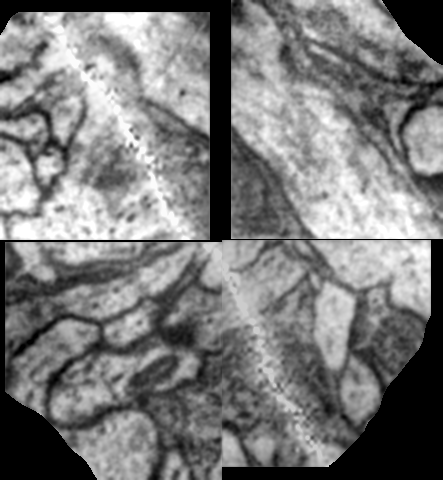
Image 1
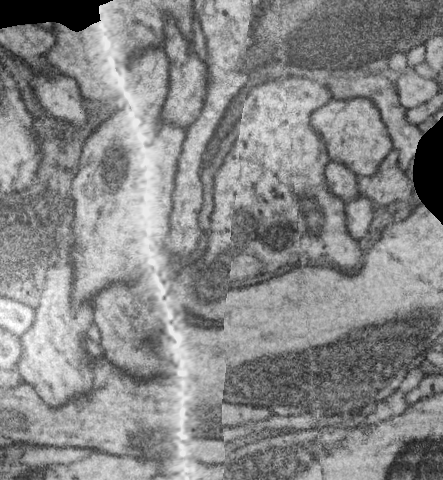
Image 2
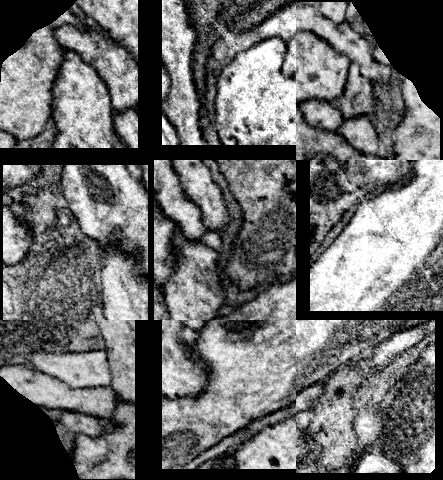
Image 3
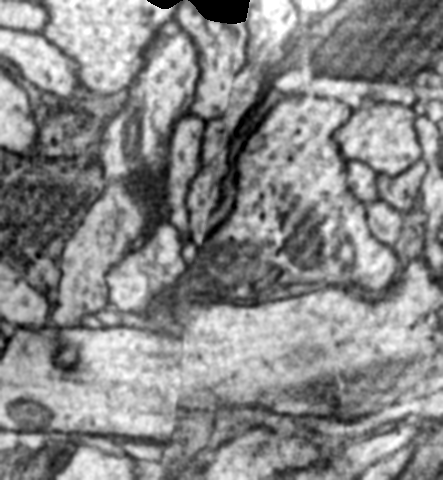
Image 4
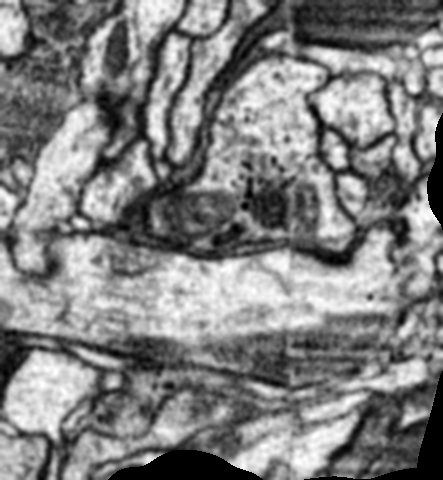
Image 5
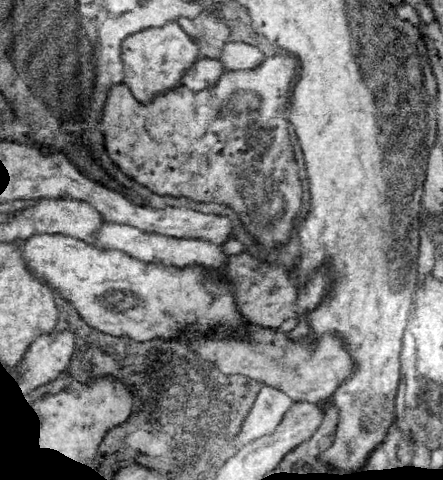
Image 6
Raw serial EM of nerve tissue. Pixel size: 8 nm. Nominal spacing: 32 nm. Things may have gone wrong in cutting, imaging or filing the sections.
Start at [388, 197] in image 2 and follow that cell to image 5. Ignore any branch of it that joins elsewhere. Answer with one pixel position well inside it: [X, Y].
[370, 163]

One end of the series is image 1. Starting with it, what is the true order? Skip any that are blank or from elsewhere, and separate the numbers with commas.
1, 4, 5, 3, 6, 2

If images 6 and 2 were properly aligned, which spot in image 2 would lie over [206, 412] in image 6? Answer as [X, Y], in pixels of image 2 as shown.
[4, 252]

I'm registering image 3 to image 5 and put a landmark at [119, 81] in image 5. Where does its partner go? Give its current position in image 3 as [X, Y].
[116, 202]

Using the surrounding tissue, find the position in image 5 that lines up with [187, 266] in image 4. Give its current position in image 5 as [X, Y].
[160, 178]

